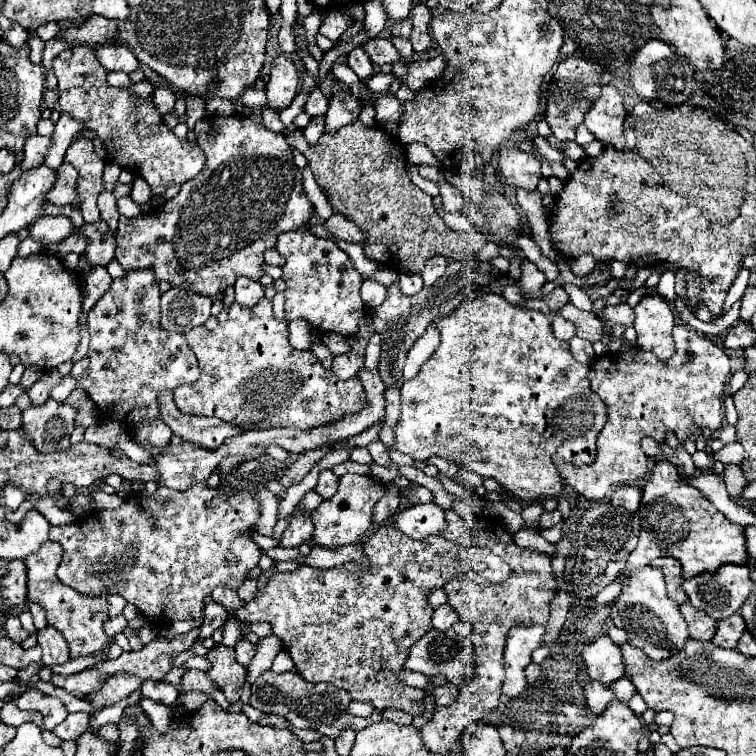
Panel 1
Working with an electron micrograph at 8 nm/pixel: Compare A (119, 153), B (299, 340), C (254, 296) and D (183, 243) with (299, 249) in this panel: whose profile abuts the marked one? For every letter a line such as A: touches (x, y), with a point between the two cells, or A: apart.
A: apart
B: touches (307, 322)
C: apart
D: touches (284, 232)

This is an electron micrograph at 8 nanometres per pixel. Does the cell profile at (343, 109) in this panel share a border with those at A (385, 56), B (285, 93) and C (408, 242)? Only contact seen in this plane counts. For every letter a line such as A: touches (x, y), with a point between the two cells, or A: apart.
A: apart
B: apart
C: touches (341, 127)

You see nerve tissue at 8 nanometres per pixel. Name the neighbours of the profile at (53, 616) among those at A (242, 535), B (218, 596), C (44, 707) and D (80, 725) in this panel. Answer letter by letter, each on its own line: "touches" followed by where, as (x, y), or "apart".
A: touches (68, 584)
B: apart
C: apart
D: apart

